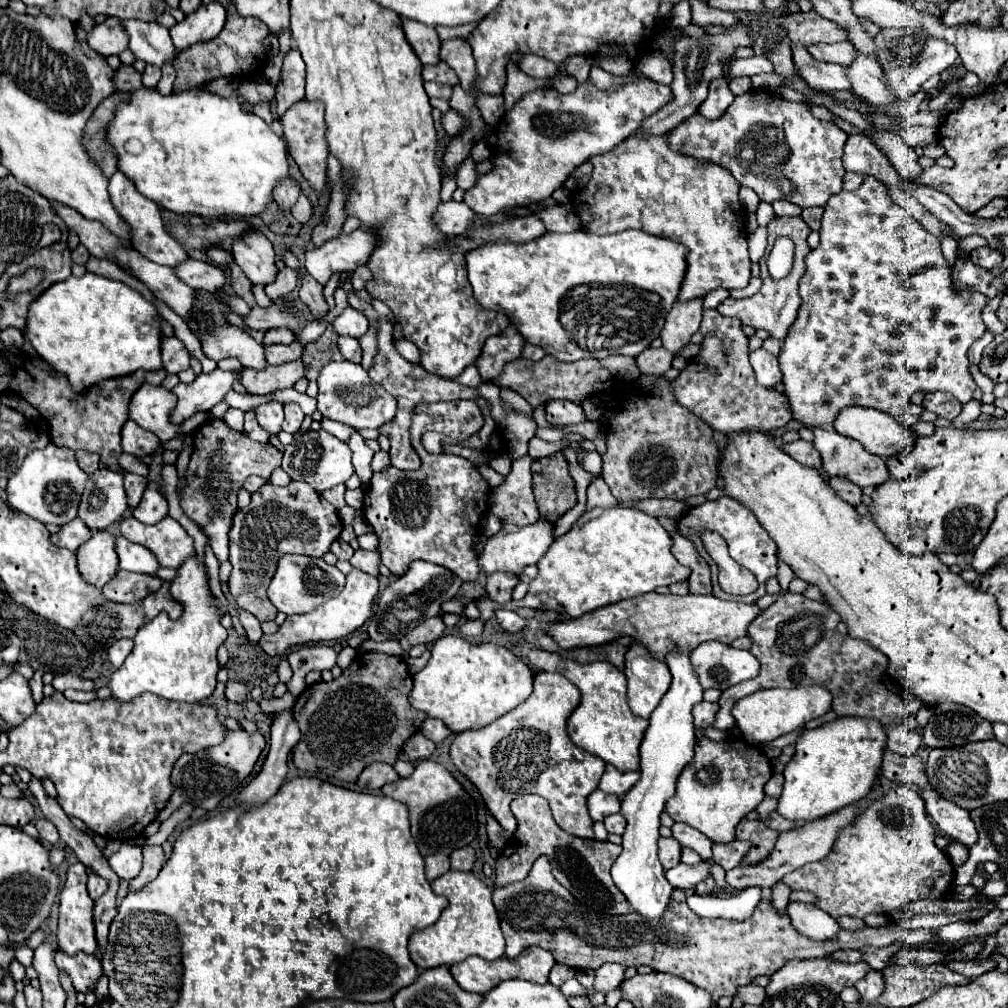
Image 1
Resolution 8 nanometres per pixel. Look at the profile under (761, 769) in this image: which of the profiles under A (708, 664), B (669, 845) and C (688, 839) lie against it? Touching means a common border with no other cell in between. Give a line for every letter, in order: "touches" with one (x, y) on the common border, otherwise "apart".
A: apart
B: apart
C: touches (695, 829)

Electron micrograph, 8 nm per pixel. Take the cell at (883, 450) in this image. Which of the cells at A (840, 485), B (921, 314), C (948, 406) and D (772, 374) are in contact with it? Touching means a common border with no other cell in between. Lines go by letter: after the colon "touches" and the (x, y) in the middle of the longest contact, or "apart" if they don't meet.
A: apart
B: touches (865, 407)
C: apart
D: apart

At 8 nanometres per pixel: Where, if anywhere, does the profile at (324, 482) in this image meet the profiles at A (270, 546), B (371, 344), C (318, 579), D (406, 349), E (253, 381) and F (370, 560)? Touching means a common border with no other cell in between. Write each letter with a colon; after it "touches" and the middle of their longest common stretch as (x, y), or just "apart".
A: touches (308, 484)
B: apart
C: apart
D: apart
E: apart
F: apart

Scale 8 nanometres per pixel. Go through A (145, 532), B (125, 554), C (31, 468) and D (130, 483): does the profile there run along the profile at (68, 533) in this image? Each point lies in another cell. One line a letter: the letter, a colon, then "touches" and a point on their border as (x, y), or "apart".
A: apart
B: apart
C: touches (68, 521)
D: apart

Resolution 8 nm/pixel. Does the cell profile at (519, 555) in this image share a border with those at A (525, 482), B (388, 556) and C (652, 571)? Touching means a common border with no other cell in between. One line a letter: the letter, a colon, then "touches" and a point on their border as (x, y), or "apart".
A: touches (520, 526)
B: touches (477, 562)
C: touches (545, 552)

